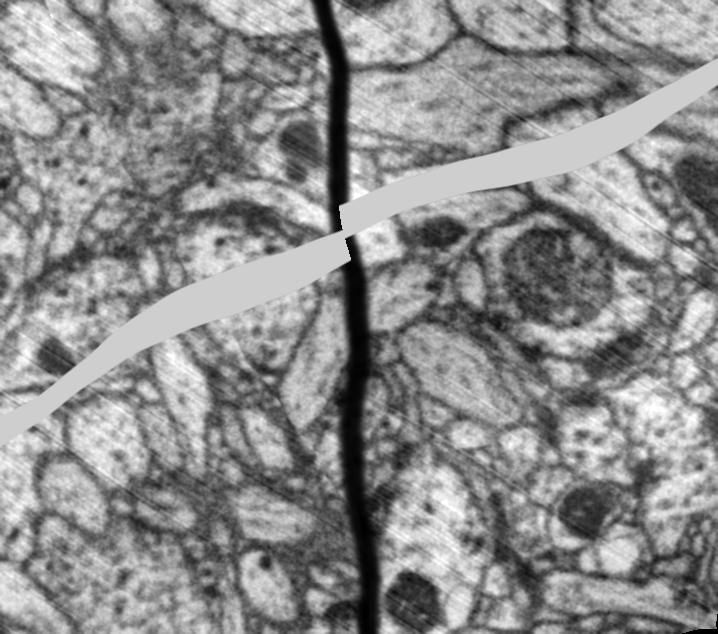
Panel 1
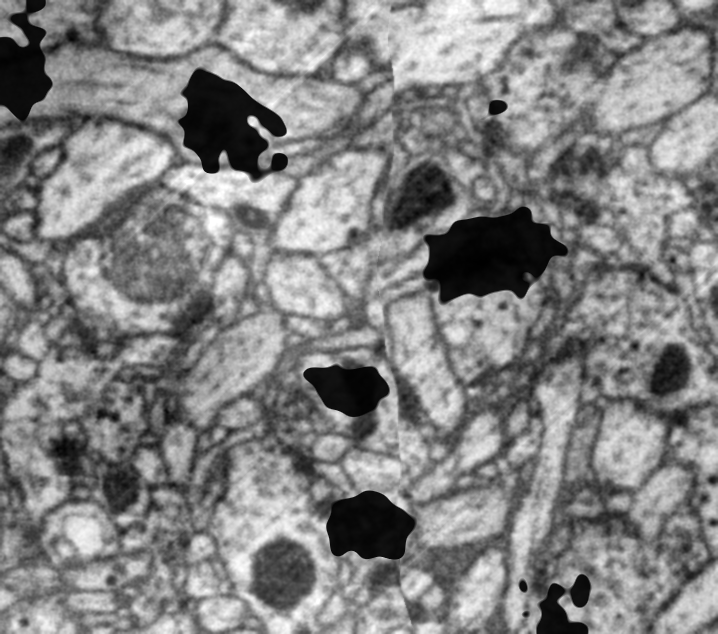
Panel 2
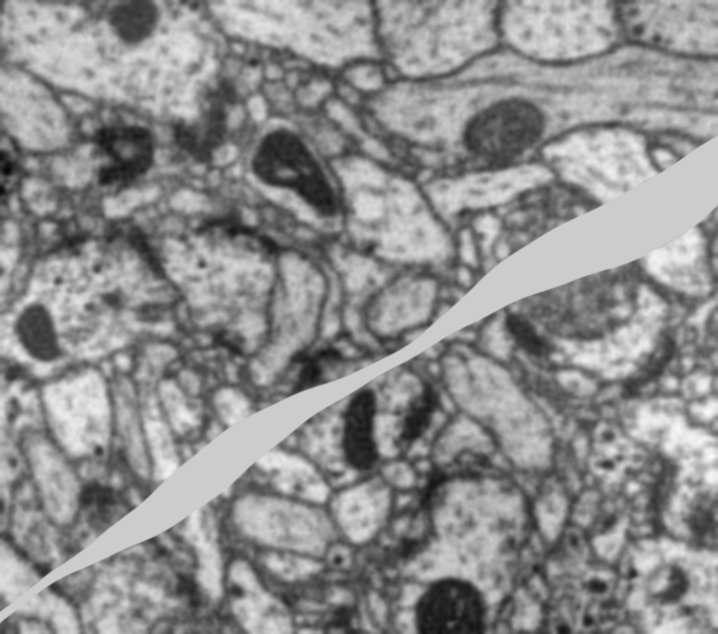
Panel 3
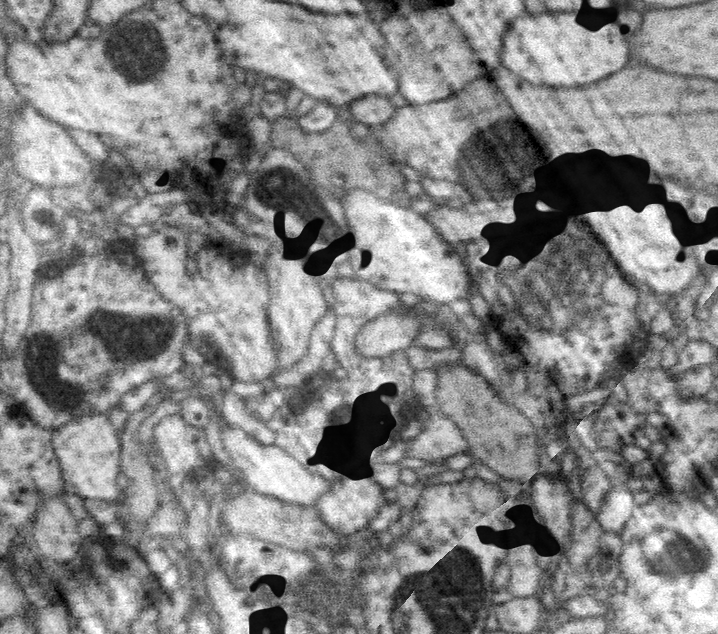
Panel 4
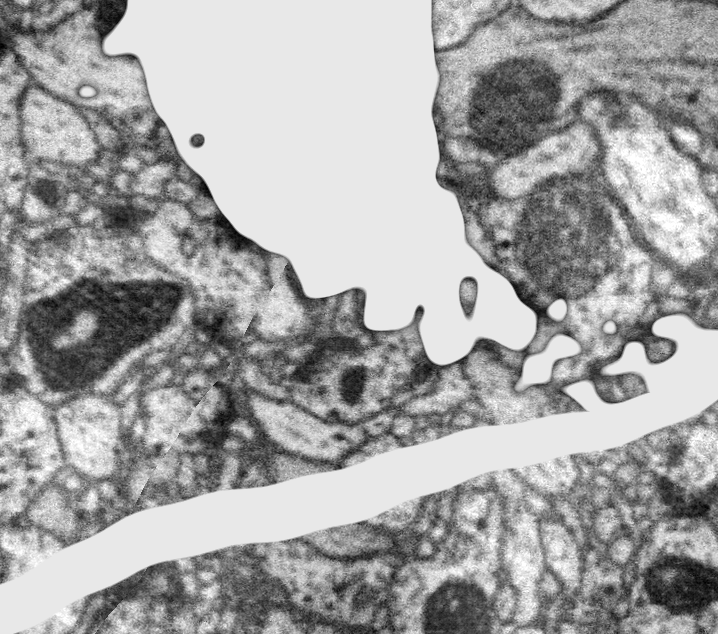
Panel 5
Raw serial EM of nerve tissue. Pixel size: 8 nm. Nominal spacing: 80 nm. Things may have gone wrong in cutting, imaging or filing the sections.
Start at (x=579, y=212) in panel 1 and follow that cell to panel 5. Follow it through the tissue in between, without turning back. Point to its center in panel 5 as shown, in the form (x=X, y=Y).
(x=667, y=201)

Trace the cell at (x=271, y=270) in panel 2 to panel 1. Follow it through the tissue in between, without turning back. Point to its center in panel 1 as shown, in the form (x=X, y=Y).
(x=397, y=296)

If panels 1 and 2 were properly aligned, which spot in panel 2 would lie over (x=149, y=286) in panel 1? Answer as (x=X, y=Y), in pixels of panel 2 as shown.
(x=577, y=309)

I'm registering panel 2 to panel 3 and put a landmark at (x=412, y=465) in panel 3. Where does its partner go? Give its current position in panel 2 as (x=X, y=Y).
(x=312, y=437)

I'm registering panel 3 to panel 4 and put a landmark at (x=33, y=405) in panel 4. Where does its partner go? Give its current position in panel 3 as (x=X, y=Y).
(x=29, y=365)

